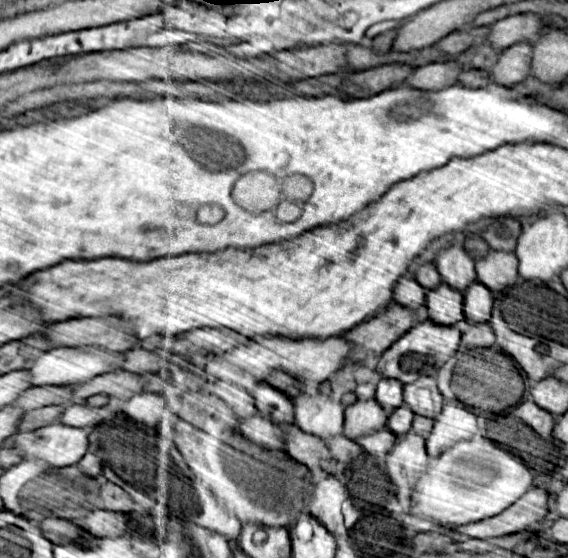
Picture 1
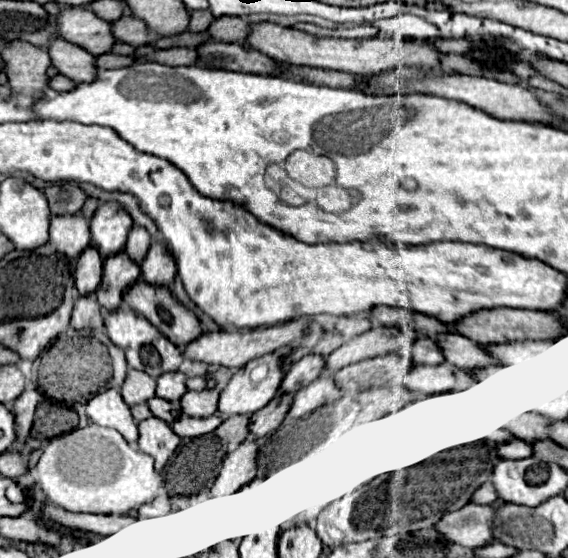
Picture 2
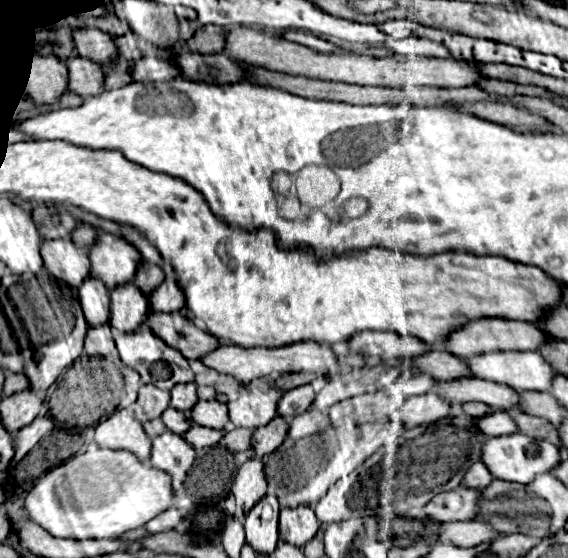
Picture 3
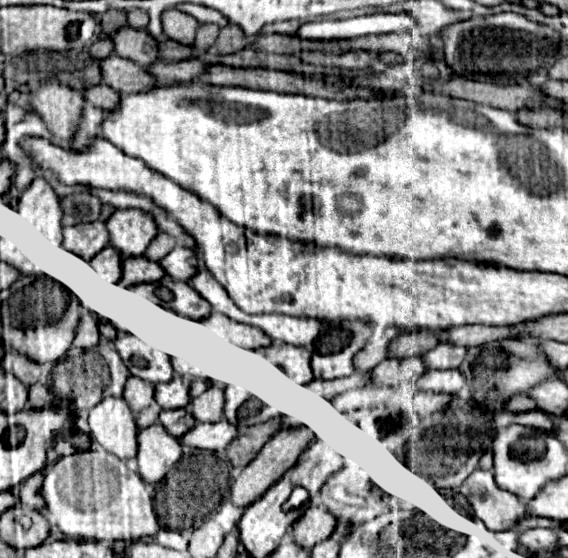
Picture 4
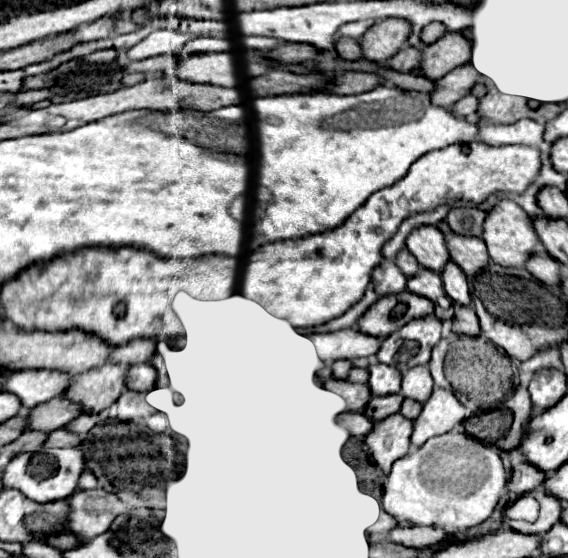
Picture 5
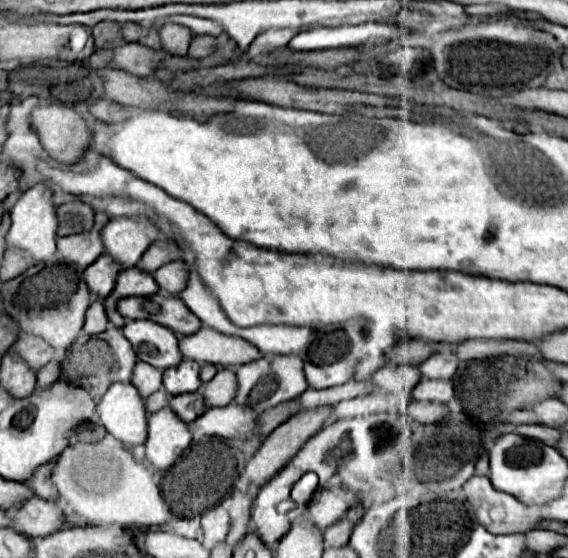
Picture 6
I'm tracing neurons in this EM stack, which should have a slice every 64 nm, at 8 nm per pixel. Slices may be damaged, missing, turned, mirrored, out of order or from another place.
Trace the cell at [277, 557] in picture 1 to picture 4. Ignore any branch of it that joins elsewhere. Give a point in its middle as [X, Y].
[307, 533]

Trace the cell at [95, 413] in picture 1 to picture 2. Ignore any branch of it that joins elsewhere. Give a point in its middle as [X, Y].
[514, 449]

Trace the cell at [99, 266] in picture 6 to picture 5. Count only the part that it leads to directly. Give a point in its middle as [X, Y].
[454, 282]

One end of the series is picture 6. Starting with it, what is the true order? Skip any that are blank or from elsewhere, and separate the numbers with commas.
6, 4, 5, 2, 3, 1

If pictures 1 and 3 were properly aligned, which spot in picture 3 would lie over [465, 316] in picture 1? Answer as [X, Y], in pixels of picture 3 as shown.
[108, 322]

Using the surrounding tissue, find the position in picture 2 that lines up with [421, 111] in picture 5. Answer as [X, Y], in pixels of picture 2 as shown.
[120, 89]

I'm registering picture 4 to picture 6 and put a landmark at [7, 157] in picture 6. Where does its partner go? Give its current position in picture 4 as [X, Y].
[15, 145]

